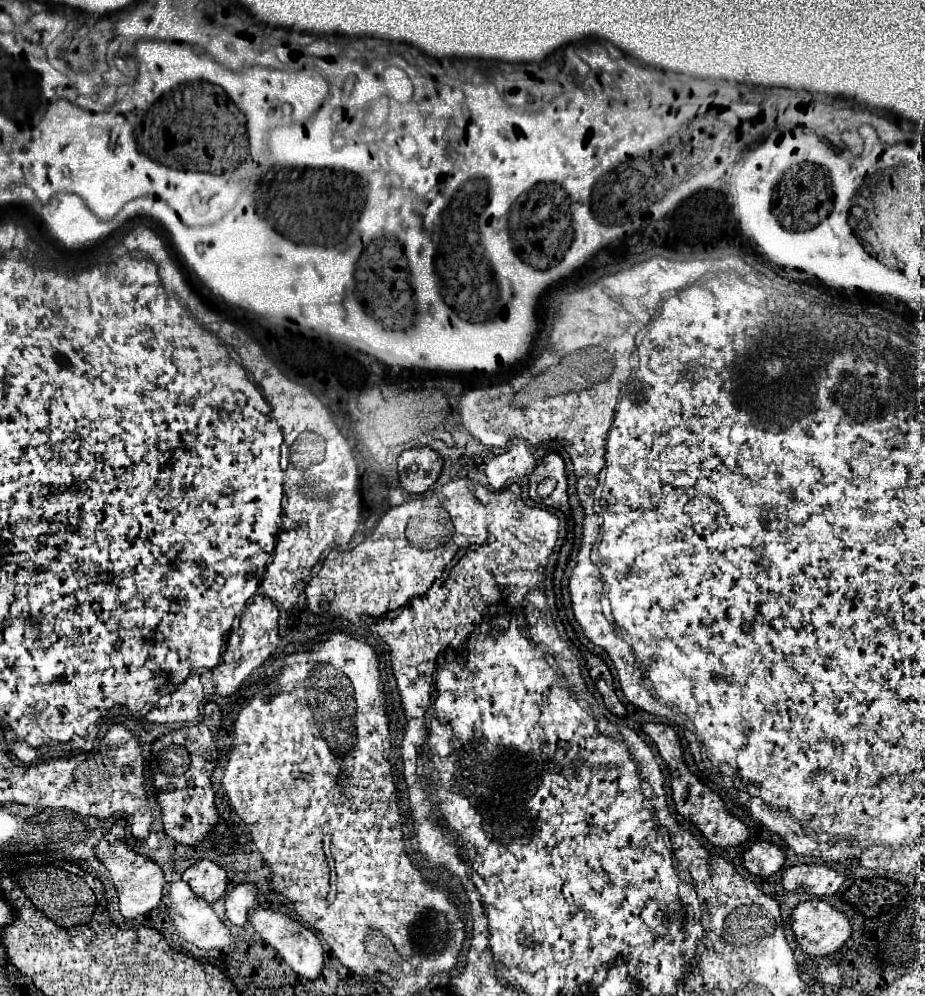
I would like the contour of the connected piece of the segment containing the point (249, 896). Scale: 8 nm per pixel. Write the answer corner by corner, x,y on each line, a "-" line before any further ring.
239,884
239,886
235,886
235,890
229,892
227,898
225,898
227,918
237,926
245,926
247,912
253,906
255,896
257,896
255,884

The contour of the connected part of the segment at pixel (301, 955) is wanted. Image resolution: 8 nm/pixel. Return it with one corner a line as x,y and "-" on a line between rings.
257,908
257,910
253,910
251,916
249,916
249,922
251,922
253,928
259,932
259,936
261,936
267,944
271,944
271,946
281,954
281,958
283,958
299,976
309,978
309,980
319,978
319,974
321,974
321,970
323,970
325,958
323,958
321,942
319,942
319,938
317,938
315,932
311,932
309,928
305,928
303,924
295,922
293,918
285,916
283,912
275,910
275,908
267,908
267,910

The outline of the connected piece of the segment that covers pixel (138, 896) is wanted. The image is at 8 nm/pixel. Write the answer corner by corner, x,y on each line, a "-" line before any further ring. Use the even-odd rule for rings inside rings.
119,820
113,825
111,830
103,836
103,840
97,844
95,848
95,854
97,858
105,864
105,868
111,872
111,878
113,878
113,884
119,892
119,910
125,918
135,918
139,914
145,914
153,908
159,906
161,898
163,898
163,884
165,884
165,874
163,870
151,860
151,858
145,858
137,852
133,852
123,834
125,834
126,823
123,820

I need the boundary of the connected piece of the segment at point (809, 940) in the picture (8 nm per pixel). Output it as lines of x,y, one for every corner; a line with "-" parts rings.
819,898
801,902
791,918
795,940
809,956
833,954
853,932
851,918

